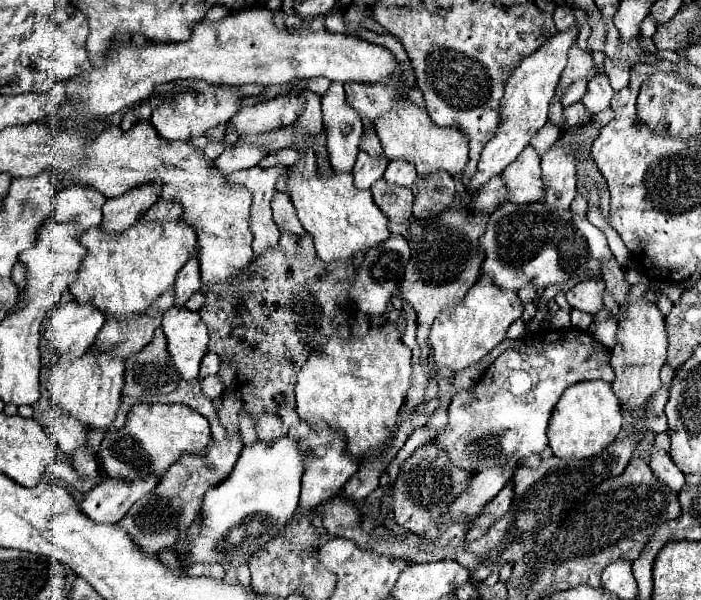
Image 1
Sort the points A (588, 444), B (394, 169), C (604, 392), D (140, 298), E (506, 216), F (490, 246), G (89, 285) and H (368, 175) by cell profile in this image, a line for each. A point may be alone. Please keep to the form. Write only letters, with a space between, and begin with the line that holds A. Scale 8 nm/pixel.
A C
B
D G
E F
H

